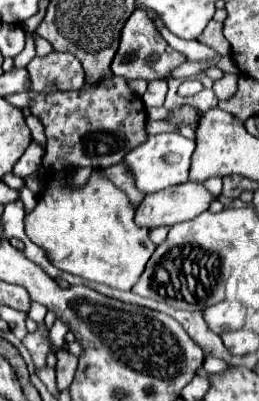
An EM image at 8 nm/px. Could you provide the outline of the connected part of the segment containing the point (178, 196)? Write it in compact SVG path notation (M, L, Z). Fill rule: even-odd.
M182 183L180 187L168 187L156 195L146 195L136 209L134 221L140 227L172 227L180 221L194 219L204 213L214 195L202 183Z

